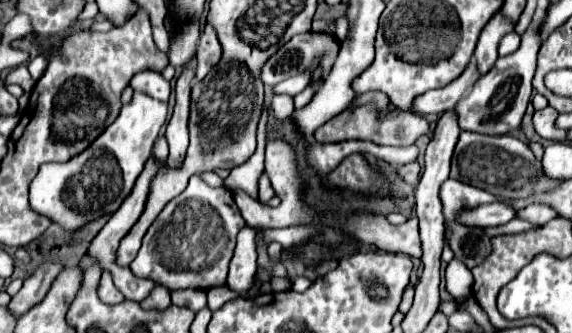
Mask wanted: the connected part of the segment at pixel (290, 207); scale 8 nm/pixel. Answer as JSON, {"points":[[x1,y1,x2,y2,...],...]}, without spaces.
{"points":[[269,142,267,150,265,150,265,172,277,192,277,196,281,198,281,204,272,208,258,203,258,200,251,198,246,192,237,190,234,194,235,202,241,212,246,223,255,228,255,230,265,230,265,228,285,228,285,226,293,226,293,224,313,224,313,222,327,222,325,216,317,216,313,214,311,208,307,208,305,204,301,204,301,180,297,178,297,166,295,166,295,154,291,150,291,146,287,146,285,142]]}

